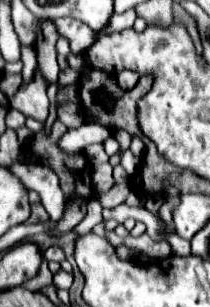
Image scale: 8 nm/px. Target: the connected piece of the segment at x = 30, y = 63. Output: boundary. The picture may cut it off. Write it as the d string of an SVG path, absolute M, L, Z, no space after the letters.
M22 46L22 64L24 64L24 70L22 70L22 78L24 78L24 84L28 84L34 76L34 70L38 66L36 62L36 52L28 46Z

